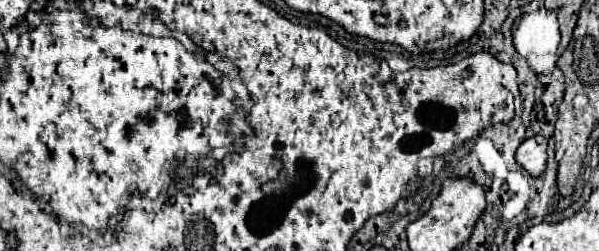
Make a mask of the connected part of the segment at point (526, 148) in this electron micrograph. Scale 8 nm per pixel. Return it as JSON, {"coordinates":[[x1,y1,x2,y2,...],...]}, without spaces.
{"coordinates":[[532,136,520,144,516,150,516,162,530,174,540,176,546,168,546,138]]}

